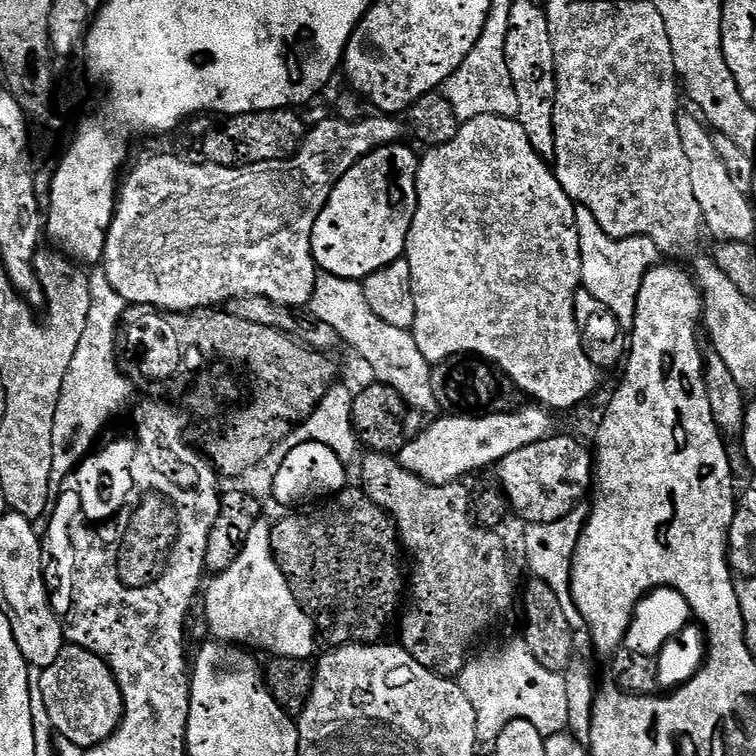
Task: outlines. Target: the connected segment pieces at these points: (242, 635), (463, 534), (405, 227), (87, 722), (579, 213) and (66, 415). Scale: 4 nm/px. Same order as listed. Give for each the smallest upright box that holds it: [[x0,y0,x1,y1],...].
[[202,518,318,659],[359,452,512,678],[312,142,420,281],[41,643,124,750],[576,207,661,329],[50,268,128,490]]

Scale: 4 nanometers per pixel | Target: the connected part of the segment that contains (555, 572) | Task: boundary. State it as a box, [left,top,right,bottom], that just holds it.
[524,502,589,630]

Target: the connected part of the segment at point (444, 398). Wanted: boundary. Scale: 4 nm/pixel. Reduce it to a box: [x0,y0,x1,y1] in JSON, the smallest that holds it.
[432,354,522,414]

